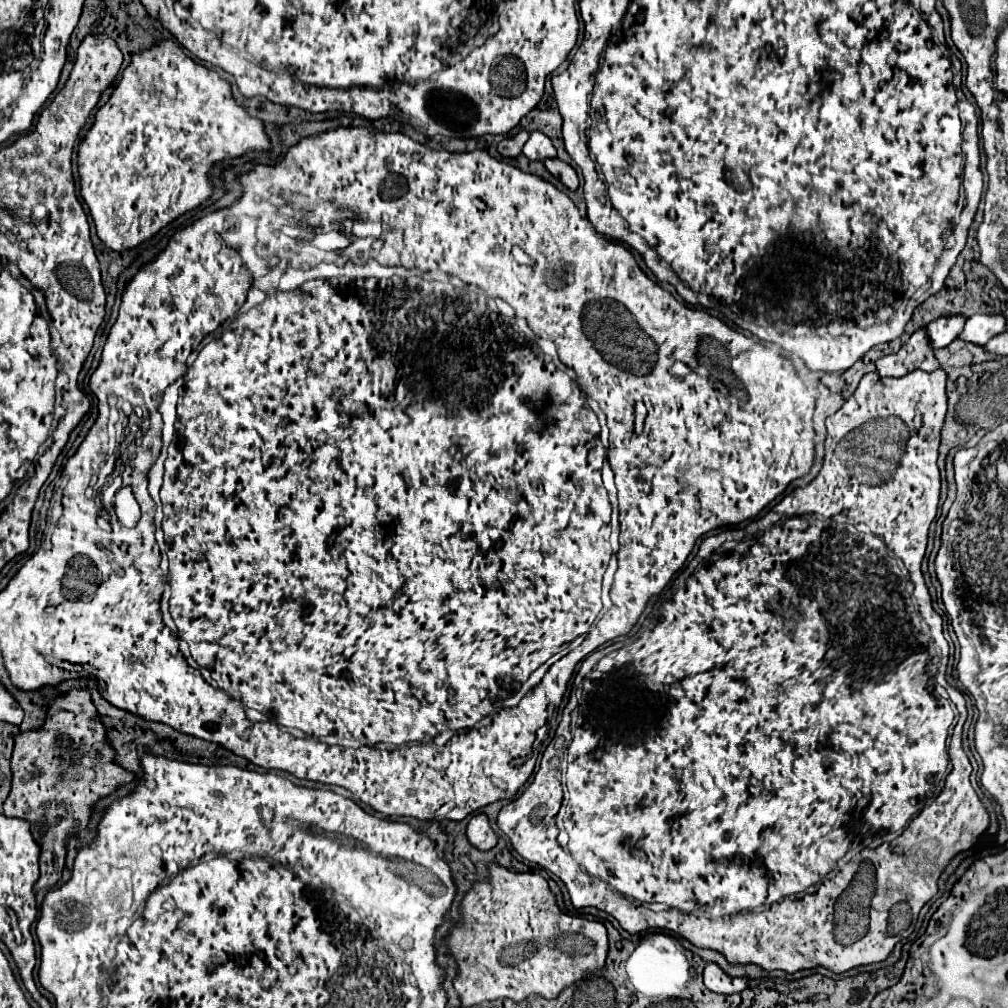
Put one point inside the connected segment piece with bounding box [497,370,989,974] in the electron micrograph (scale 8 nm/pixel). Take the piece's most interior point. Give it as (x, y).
(773, 736)

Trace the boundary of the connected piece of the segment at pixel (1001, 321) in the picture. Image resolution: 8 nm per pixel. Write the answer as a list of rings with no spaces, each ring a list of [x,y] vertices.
[[[975,314],[965,322],[963,332],[957,338],[963,342],[971,342],[975,346],[983,346],[983,344],[987,344],[987,340],[991,340],[993,336],[997,336],[1003,330],[1005,330],[1005,316]]]

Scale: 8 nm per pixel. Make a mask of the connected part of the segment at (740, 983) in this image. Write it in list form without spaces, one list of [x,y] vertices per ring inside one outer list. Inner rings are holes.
[[[707,964],[703,970],[703,984],[715,994],[737,994],[745,990],[745,978],[729,978],[717,964]]]

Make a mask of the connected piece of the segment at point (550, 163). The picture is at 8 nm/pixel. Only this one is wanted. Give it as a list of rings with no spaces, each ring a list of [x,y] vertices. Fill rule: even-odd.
[[[553,158],[553,160],[545,160],[543,164],[545,164],[547,172],[553,174],[555,178],[559,178],[569,190],[577,190],[577,186],[579,186],[579,178],[577,178],[575,170],[573,170],[569,164],[565,164],[565,162],[557,160],[557,158]]]

